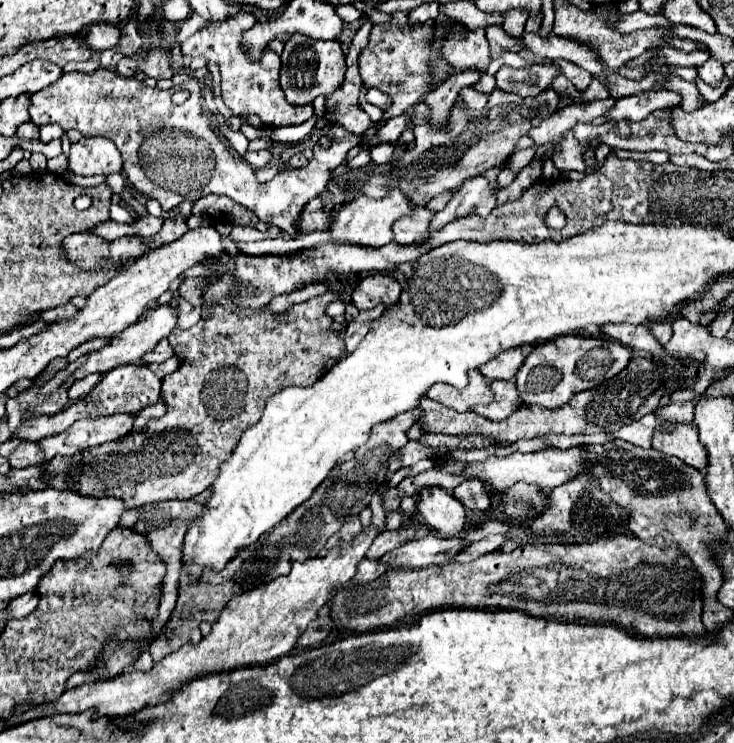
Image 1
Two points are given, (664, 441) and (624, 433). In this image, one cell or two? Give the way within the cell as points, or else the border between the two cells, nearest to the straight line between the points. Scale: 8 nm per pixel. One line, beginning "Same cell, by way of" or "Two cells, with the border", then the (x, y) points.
Two cells, with the border (652, 447), (651, 439), (653, 433), (657, 430), (671, 431), (671, 429), (673, 429), (673, 423)

